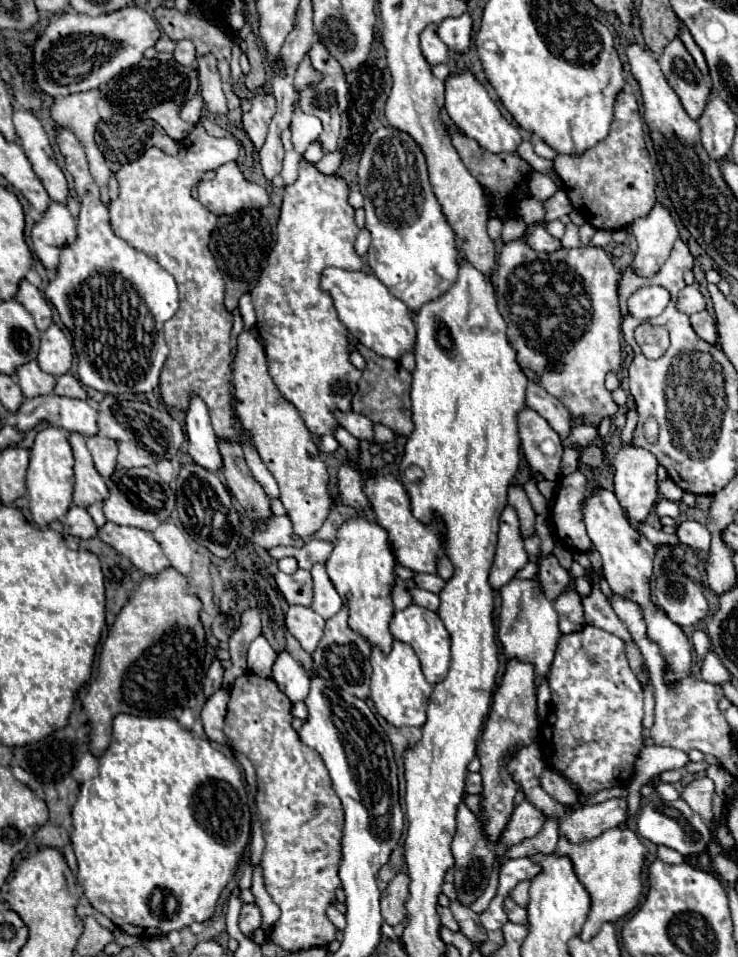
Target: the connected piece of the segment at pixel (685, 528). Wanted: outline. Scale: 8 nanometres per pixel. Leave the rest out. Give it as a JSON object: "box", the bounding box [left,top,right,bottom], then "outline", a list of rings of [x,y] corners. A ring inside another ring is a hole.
{"box":[676,521,710,551],"outline":[[[682,521],[678,527],[676,527],[676,537],[682,545],[688,545],[688,547],[694,547],[694,549],[700,549],[700,551],[708,551],[710,549],[710,533],[704,525],[700,525],[698,521]]]}

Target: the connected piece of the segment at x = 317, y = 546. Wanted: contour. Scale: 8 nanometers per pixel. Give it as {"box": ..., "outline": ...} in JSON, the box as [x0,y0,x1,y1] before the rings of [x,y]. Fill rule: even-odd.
{"box":[268,539,334,569],"outline":[[[310,539],[302,547],[294,547],[294,545],[272,547],[272,549],[268,549],[268,555],[274,557],[274,559],[294,557],[298,561],[300,569],[310,569],[314,563],[326,563],[326,559],[330,557],[332,549],[334,549],[334,543],[330,543],[330,541]]]}

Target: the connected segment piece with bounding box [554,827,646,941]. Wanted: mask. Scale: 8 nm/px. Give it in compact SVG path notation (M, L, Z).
M614 827L614 829L604 831L600 837L580 843L580 845L572 845L564 837L560 837L554 855L568 857L572 861L574 873L584 885L584 889L588 891L590 901L592 901L588 919L580 933L582 941L590 941L604 923L618 921L620 917L628 915L638 905L638 899L642 893L640 873L642 873L642 865L646 857L646 847L642 845L642 841L636 837L634 831Z

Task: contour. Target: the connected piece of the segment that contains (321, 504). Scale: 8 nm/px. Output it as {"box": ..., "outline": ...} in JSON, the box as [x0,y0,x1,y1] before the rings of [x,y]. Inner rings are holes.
{"box":[234,331,332,539],"outline":[[[250,331],[240,333],[238,353],[234,357],[234,399],[236,413],[246,433],[252,433],[252,445],[256,447],[266,469],[278,483],[280,501],[292,521],[296,539],[310,539],[326,521],[332,509],[332,495],[328,489],[328,471],[314,443],[314,437],[306,429],[298,411],[282,399],[274,381],[268,375],[266,355],[262,345]]]}

